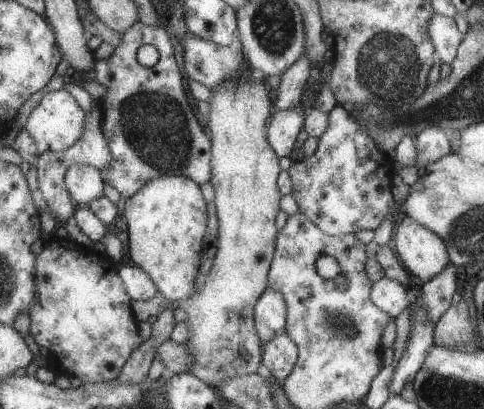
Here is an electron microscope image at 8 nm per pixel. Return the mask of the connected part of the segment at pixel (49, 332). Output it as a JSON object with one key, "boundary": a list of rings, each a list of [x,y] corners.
{"boundary":[[[52,237],[36,257],[36,272],[36,297],[28,309],[30,334],[40,347],[49,350],[50,368],[60,375],[79,377],[83,384],[111,383],[131,353],[144,342],[113,255],[96,253],[71,239]]]}

